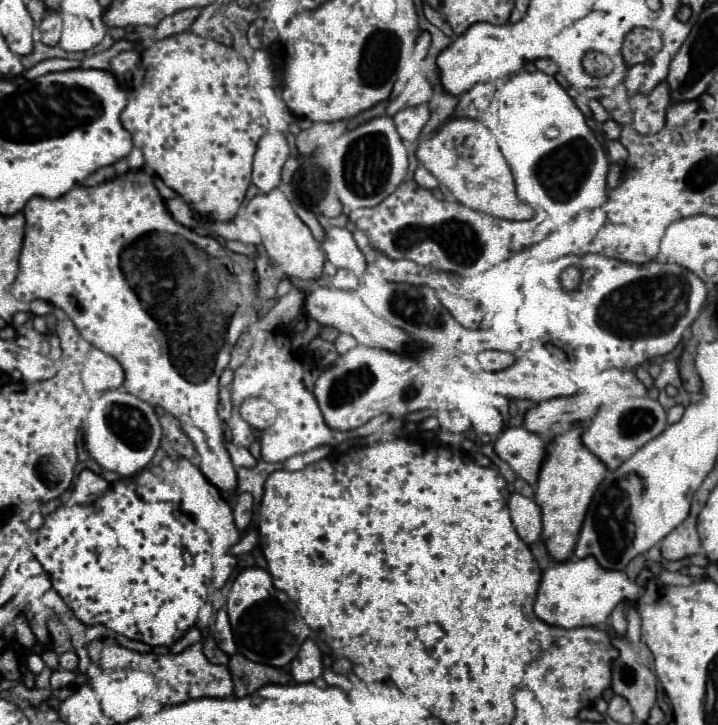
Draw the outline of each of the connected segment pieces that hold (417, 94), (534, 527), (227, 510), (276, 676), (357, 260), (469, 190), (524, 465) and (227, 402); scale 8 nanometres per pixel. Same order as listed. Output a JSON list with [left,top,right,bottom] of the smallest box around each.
[[385,76,433,116],[509,492,541,544],[175,458,241,554],[229,654,287,698],[323,228,365,276],[417,120,535,220],[495,426,545,486],[219,388,233,420]]

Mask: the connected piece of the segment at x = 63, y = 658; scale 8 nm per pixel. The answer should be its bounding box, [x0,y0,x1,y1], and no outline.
[59,652,79,670]

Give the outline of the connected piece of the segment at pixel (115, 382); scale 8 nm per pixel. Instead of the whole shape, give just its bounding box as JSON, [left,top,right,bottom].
[81,350,125,392]

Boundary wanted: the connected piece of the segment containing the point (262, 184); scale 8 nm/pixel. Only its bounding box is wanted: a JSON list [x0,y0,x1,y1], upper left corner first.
[253,134,289,194]

